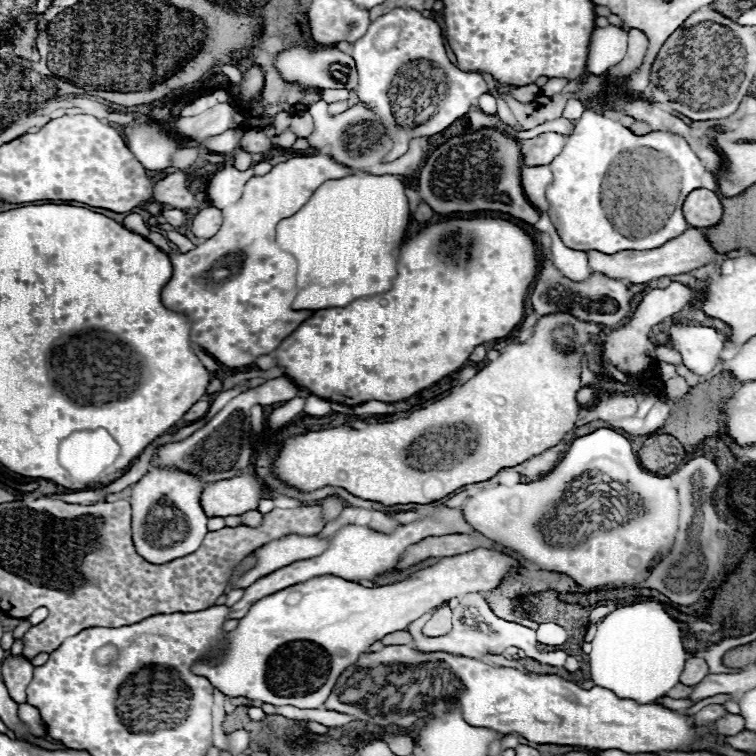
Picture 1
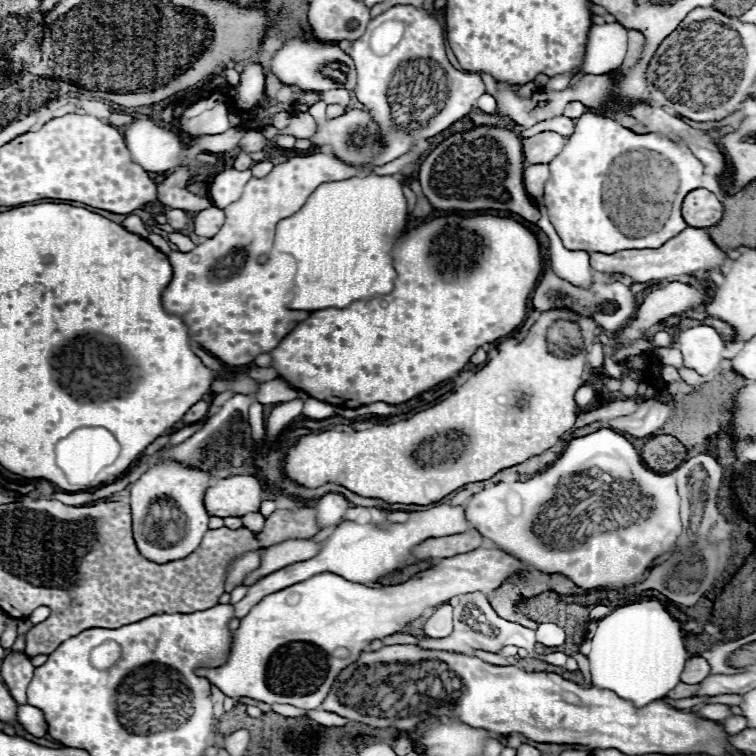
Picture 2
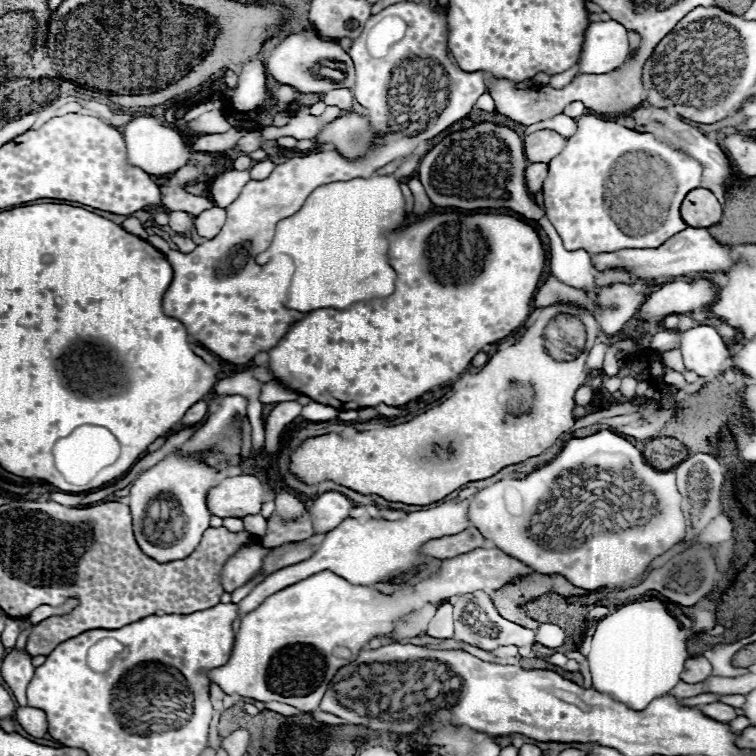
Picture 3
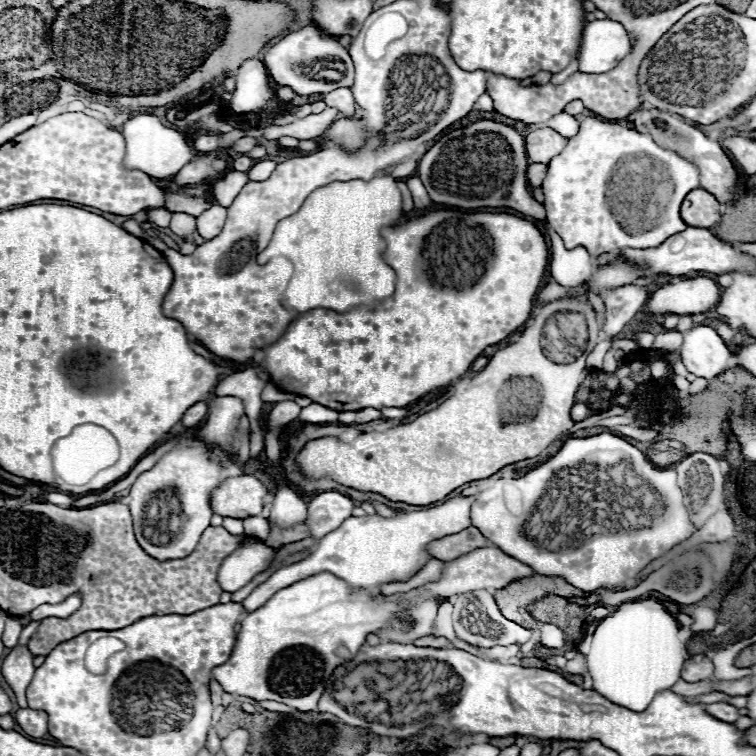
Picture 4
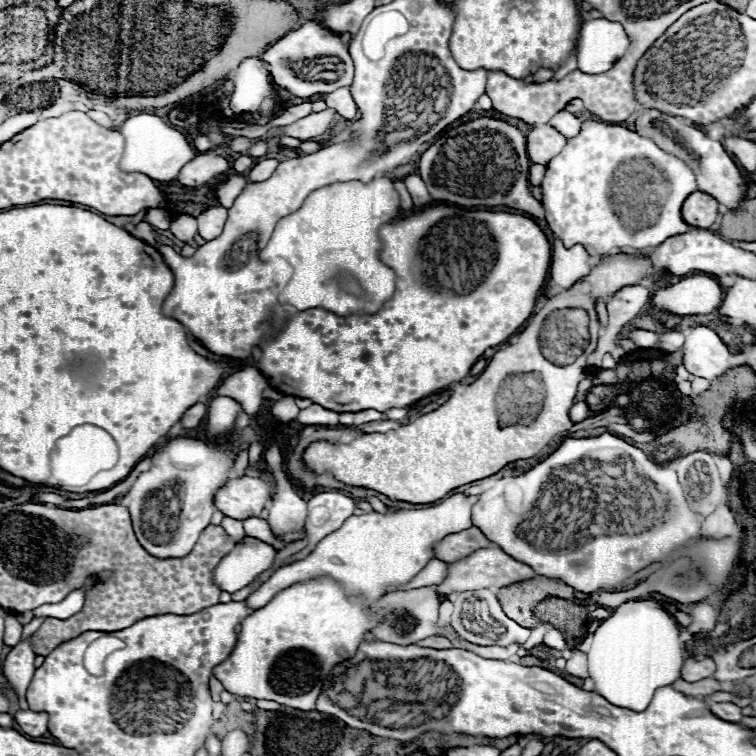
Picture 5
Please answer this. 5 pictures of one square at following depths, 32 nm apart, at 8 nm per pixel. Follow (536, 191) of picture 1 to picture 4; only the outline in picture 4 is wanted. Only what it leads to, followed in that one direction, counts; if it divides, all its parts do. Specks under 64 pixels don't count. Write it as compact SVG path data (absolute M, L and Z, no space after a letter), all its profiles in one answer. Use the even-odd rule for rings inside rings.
M530 164L530 166L528 166L526 178L528 178L528 184L530 184L532 190L542 186L542 180L546 178L546 170L548 170L546 164Z

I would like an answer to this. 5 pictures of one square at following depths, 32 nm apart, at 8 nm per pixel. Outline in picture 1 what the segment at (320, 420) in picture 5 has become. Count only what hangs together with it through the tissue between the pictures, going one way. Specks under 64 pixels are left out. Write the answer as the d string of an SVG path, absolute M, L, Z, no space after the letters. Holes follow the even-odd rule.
M310 394L310 396L308 396L308 402L306 402L304 412L306 412L308 416L316 416L316 418L320 418L320 416L330 414L330 412L332 412L332 408L330 408L330 402L328 402L328 400L318 398L318 396Z

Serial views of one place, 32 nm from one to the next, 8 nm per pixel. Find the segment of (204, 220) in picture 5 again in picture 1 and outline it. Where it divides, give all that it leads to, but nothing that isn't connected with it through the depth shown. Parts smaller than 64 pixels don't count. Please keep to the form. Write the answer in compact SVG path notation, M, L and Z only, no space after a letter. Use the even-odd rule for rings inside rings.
M208 206L208 208L200 210L200 212L192 218L190 230L192 230L192 234L194 234L196 238L208 240L208 238L212 238L212 236L218 232L220 226L222 226L222 212L220 212L218 208Z

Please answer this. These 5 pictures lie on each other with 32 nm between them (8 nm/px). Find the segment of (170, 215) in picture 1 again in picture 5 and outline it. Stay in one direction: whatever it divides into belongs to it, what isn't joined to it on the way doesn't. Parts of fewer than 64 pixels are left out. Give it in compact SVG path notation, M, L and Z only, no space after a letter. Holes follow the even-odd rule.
M176 214L170 222L170 232L182 242L192 242L194 234L198 232L196 218L188 216L188 214Z

